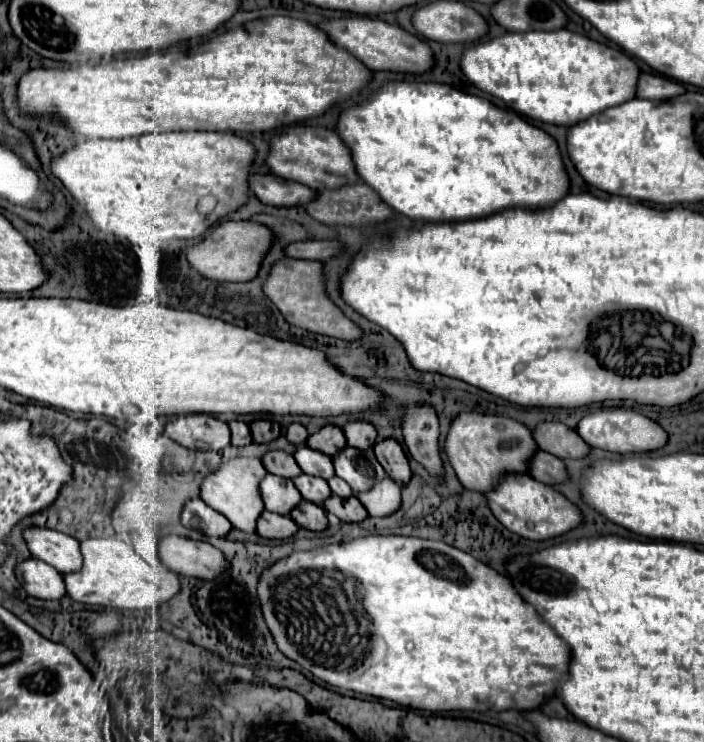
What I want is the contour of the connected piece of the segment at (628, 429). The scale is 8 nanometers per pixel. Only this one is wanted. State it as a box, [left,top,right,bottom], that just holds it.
[577,409,667,453]

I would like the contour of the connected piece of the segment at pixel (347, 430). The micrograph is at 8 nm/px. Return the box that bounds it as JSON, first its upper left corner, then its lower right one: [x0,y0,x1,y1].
[343,421,377,449]

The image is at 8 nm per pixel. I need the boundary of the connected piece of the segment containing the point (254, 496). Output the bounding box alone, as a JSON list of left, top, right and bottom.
[201,457,265,533]

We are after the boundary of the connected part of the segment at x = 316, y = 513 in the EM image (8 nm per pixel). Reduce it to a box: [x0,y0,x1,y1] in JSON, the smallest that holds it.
[289,501,327,531]

